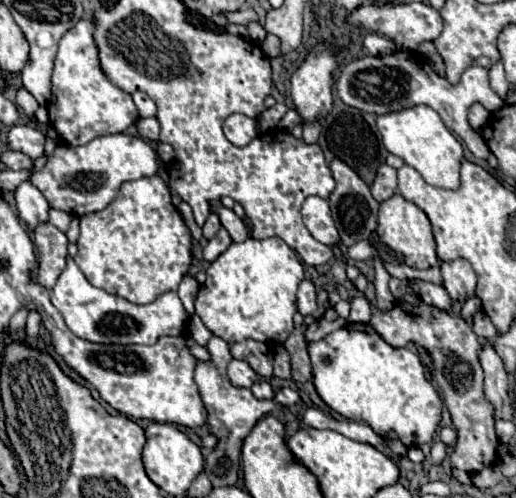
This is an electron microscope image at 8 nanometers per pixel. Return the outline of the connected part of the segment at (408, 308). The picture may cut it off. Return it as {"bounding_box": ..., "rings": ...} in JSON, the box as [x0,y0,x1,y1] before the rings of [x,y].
{"bounding_box":[370,302,500,474],"rings":[[[400,302],[388,312],[378,310],[372,314],[370,324],[394,348],[404,348],[406,342],[414,342],[430,352],[434,362],[434,380],[442,390],[442,398],[458,430],[458,440],[450,454],[450,466],[468,474],[494,466],[498,462],[500,442],[496,438],[494,406],[484,394],[484,374],[478,362],[480,342],[472,326],[460,314],[448,314],[426,302]]]}

